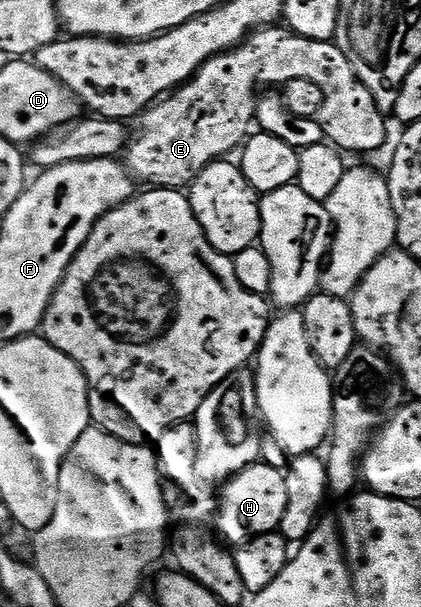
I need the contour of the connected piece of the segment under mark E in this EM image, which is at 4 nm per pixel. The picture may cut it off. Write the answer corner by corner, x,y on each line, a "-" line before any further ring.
270,27
253,32
229,52
210,58
175,92
140,113
122,156
137,181
145,180
145,185
158,188
187,189
206,166
225,159
227,152
235,153
243,145
248,127
253,127
256,119
260,84
282,86
294,78
306,78
322,90
324,101
318,119
325,141
333,148
344,154
376,152
387,142
386,113
378,110
374,94
366,90
338,45
295,34
283,36
276,31

